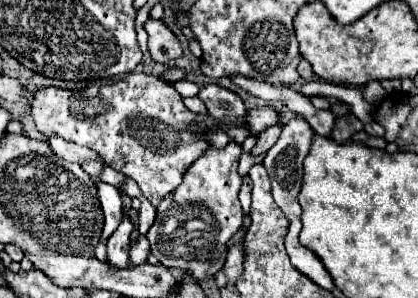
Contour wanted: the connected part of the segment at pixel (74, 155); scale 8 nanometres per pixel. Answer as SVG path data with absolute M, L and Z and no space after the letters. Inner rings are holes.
M53 136L53 138L49 138L49 144L51 144L51 150L53 150L59 158L63 158L63 160L67 160L67 162L83 164L85 160L95 160L95 162L101 162L101 164L103 164L103 160L99 158L99 154L95 154L93 150L81 148L81 146L71 144L71 142L63 140L63 138L55 138L55 136Z

